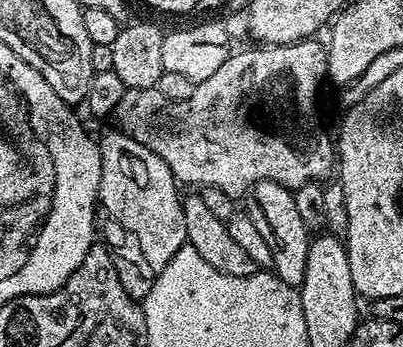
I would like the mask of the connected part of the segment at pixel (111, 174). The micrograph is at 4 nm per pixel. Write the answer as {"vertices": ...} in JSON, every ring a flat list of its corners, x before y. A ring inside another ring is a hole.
{"vertices":[[121,129,107,131,98,136,97,148,101,167,99,178,99,198,97,200,97,227,101,232,102,242,109,248,113,257,113,265,117,269,117,277,121,277,121,285,125,285,125,293,136,301,141,301,153,289,153,281,173,261,173,253,187,243,185,229,185,213,181,202,180,184,175,174,145,145,141,145,132,135,126,135]]}

